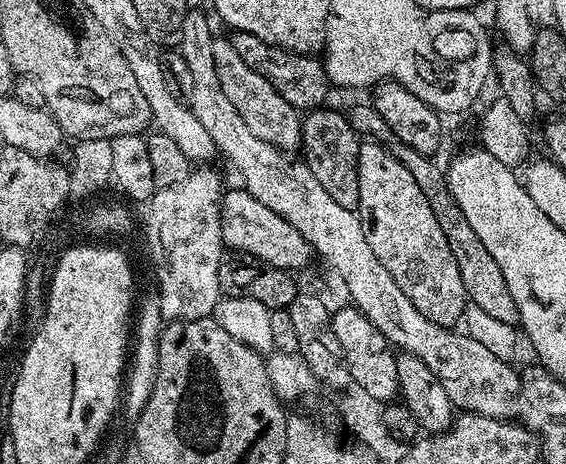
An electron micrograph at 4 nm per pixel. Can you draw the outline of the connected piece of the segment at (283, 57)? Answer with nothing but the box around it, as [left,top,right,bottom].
[231,32,331,110]

